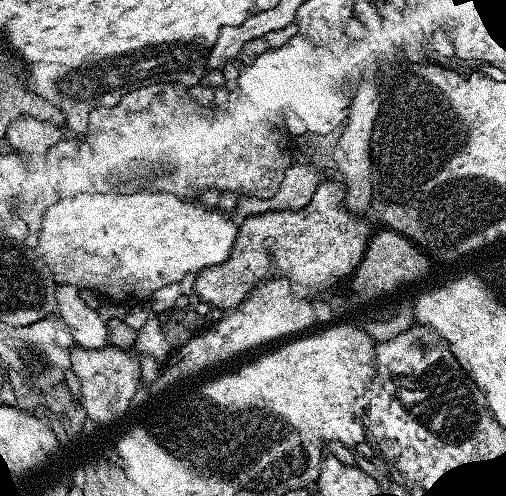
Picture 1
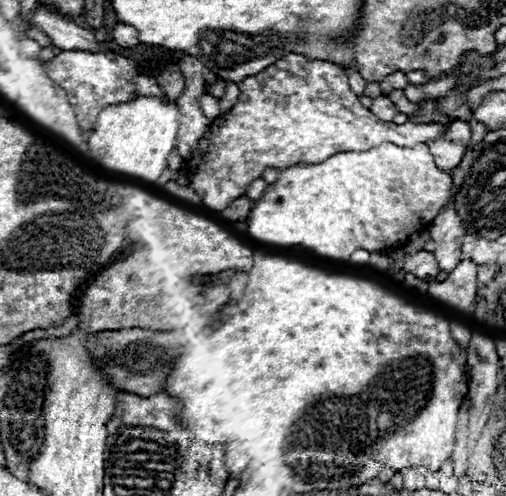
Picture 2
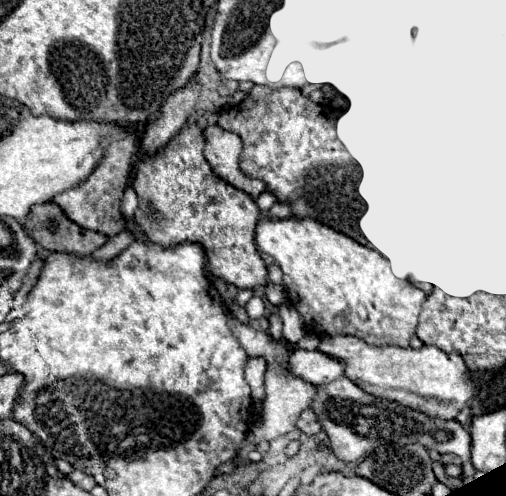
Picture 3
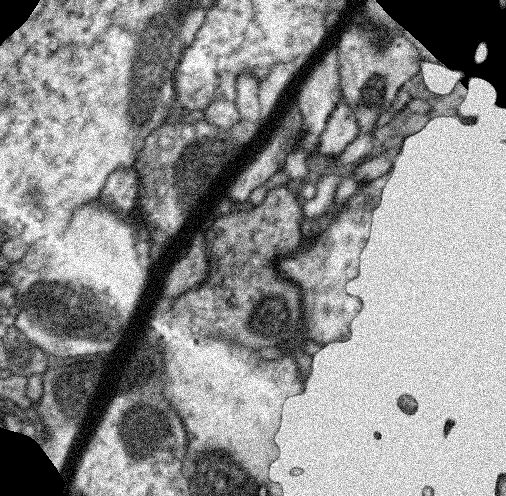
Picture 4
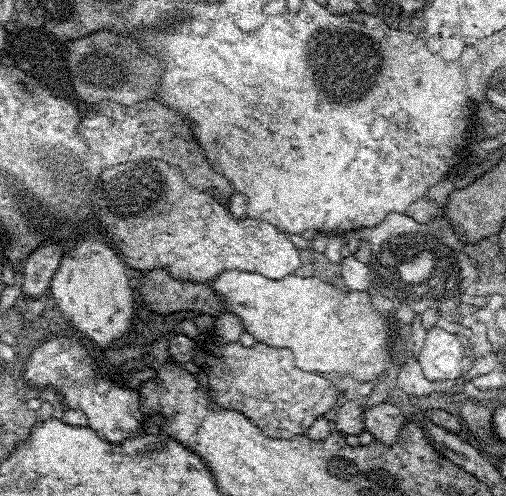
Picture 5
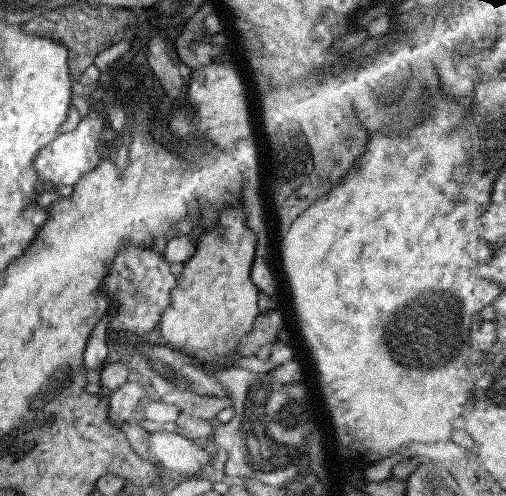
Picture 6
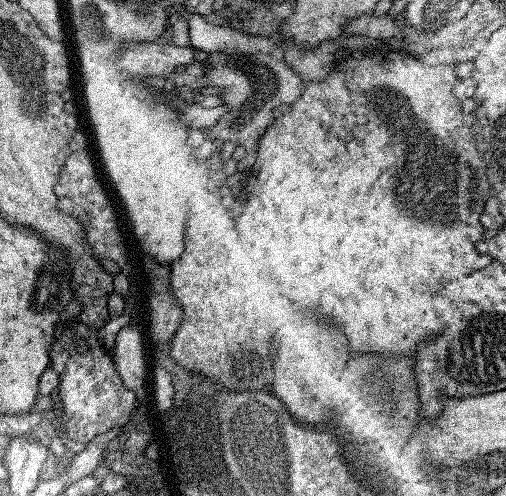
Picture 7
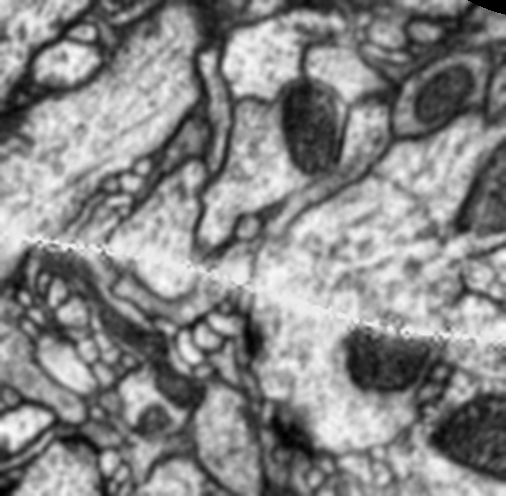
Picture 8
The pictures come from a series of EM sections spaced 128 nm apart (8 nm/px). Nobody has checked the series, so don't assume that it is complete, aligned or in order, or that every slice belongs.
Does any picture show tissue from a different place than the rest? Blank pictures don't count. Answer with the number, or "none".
none

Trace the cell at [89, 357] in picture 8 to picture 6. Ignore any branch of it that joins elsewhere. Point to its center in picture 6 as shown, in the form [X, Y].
[157, 411]

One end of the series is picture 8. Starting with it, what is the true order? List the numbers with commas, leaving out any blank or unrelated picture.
8, 6, 5, 7, 2, 1, 3, 4

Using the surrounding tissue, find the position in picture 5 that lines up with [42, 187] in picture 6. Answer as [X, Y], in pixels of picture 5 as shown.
[143, 453]

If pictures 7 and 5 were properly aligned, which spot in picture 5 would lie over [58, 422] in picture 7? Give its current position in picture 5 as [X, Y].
[40, 403]

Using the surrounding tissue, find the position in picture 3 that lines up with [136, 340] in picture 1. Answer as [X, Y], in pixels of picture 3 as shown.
[287, 348]

